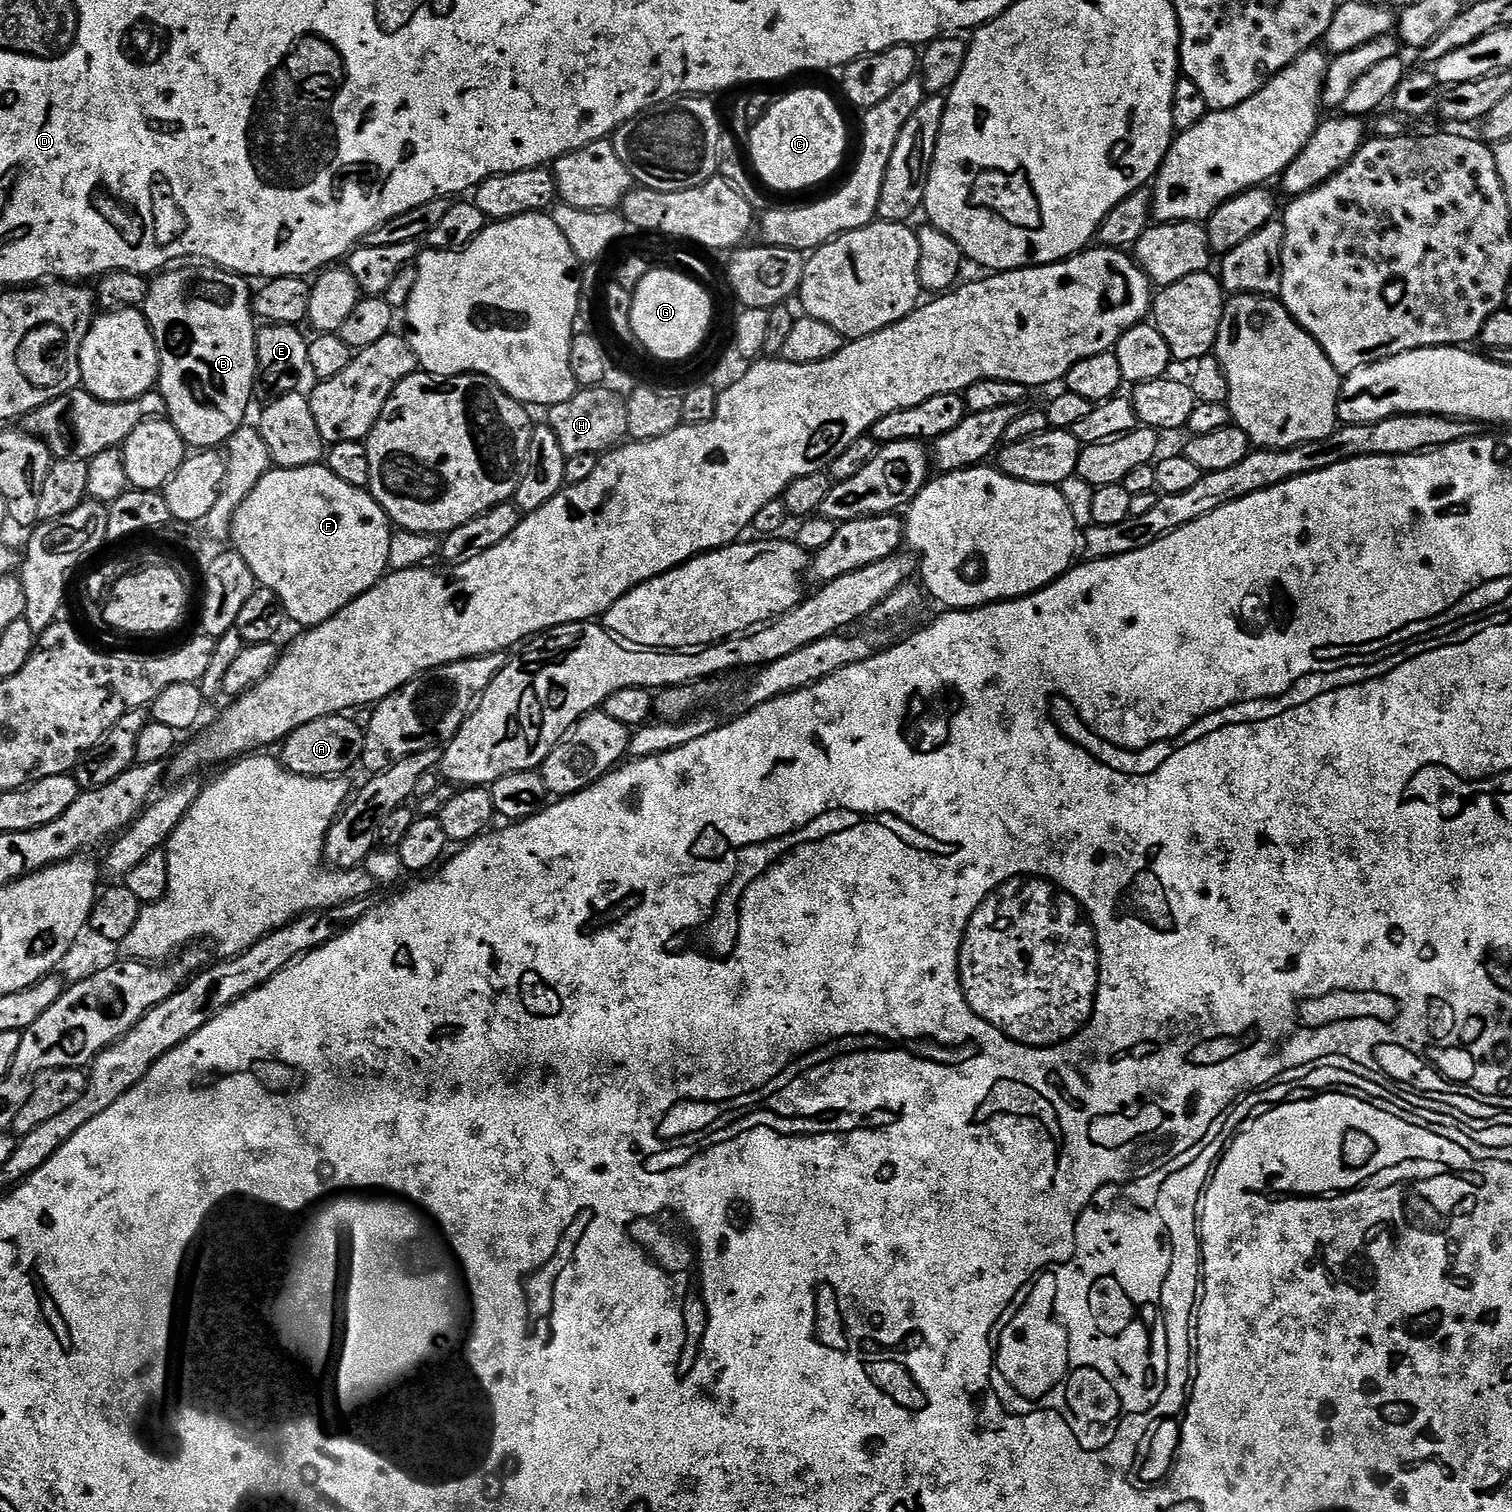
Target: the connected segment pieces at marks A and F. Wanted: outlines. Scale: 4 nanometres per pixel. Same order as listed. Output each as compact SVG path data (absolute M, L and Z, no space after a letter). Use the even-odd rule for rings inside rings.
M348 714L314 718L306 726L298 726L278 748L278 759L288 772L322 778L344 776L361 763L364 755L364 728L352 721ZM280 751L280 752L279 752Z
M321 462L310 466L298 466L297 468L273 467L269 470L260 479L258 486L254 486L254 490L250 490L250 494L246 494L246 498L238 506L238 510L232 519L230 544L235 552L242 554L242 558L246 558L246 566L250 566L257 585L261 588L269 588L280 599L284 607L285 617L291 623L293 620L296 624L304 624L300 626L303 626L305 629L310 629L316 624L326 622L334 614L338 614L338 610L342 610L347 604L354 602L354 598L366 594L366 590L373 588L386 575L389 571L390 538L393 531L394 528L389 521L388 515L384 513L382 506L373 498L371 492L363 488L349 486L347 482L342 482L342 478L338 478L338 474L334 474L328 469L327 463Z

